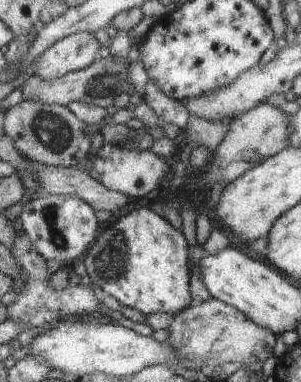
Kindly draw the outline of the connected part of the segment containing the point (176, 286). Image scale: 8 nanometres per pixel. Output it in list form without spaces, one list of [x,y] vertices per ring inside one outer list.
[[[138,206],[136,210],[132,210],[126,216],[122,216],[115,222],[111,227],[106,227],[104,234],[100,234],[98,240],[92,245],[92,248],[88,250],[86,254],[83,264],[87,269],[87,275],[92,282],[92,286],[99,287],[100,289],[106,291],[110,296],[113,296],[121,305],[128,306],[128,308],[134,308],[134,310],[138,310],[144,314],[144,316],[152,316],[152,314],[160,314],[160,312],[166,312],[166,314],[172,314],[172,316],[176,316],[180,314],[180,312],[184,312],[184,310],[188,310],[190,306],[192,306],[192,284],[191,284],[191,274],[192,267],[190,268],[190,264],[188,260],[190,260],[190,247],[189,242],[184,238],[184,234],[182,234],[181,229],[174,225],[170,224],[166,217],[162,218],[160,214],[156,214],[154,210],[150,210],[150,208],[146,208],[146,206]]]

